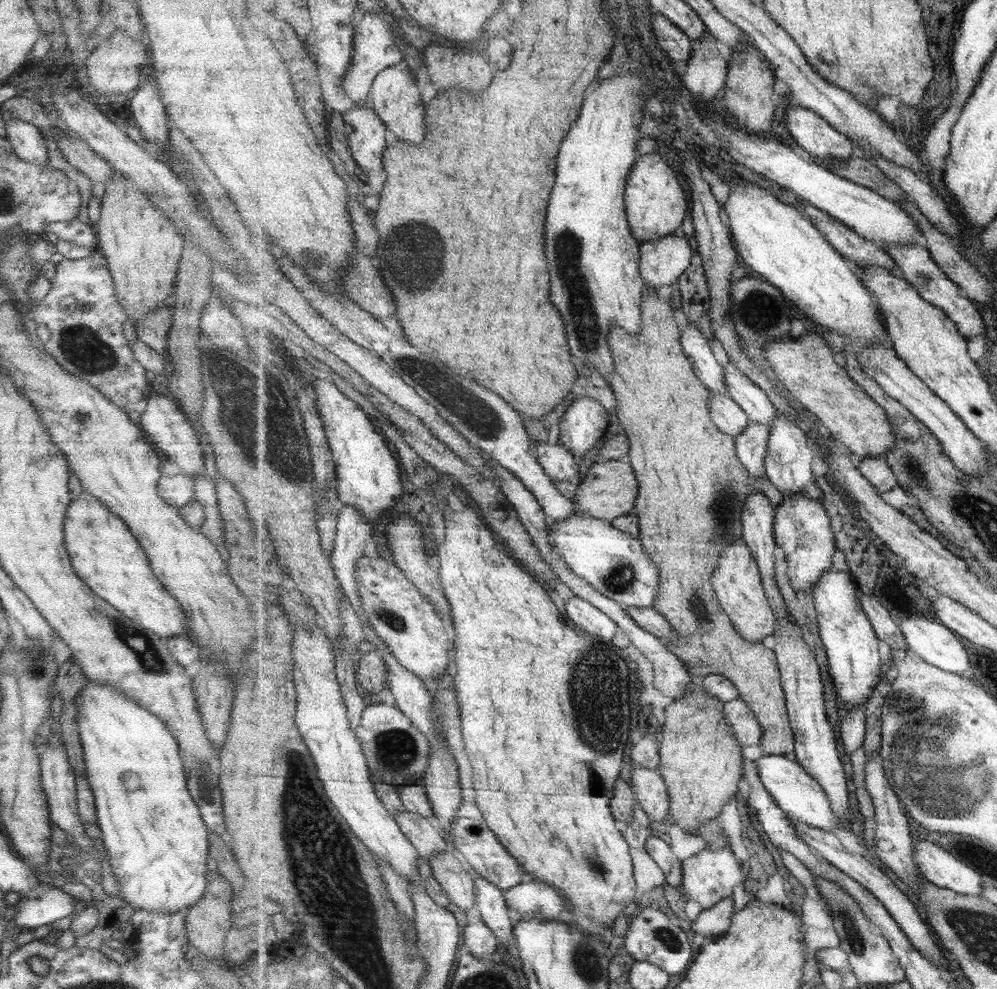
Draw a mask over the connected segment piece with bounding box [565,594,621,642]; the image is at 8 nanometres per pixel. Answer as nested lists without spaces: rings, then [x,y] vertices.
[[[575,594],[565,604],[568,619],[593,640],[609,642],[621,631],[610,616]]]

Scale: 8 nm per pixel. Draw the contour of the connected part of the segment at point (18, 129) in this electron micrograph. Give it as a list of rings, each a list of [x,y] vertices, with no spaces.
[[[4,120],[7,139],[13,152],[23,162],[46,166],[47,151],[40,130],[21,120]]]

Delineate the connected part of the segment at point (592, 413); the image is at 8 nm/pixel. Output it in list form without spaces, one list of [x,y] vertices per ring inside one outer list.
[[[593,396],[570,404],[559,421],[559,441],[577,458],[585,457],[597,440],[603,440],[610,422],[609,411]]]

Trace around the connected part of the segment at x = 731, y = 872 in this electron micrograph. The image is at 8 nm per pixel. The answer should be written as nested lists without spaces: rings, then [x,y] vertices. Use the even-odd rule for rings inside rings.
[[[707,848],[695,858],[683,860],[682,887],[684,893],[691,899],[696,900],[703,910],[713,908],[721,899],[733,896],[738,888],[745,882],[747,872],[737,862],[735,854],[729,848],[711,850]]]

